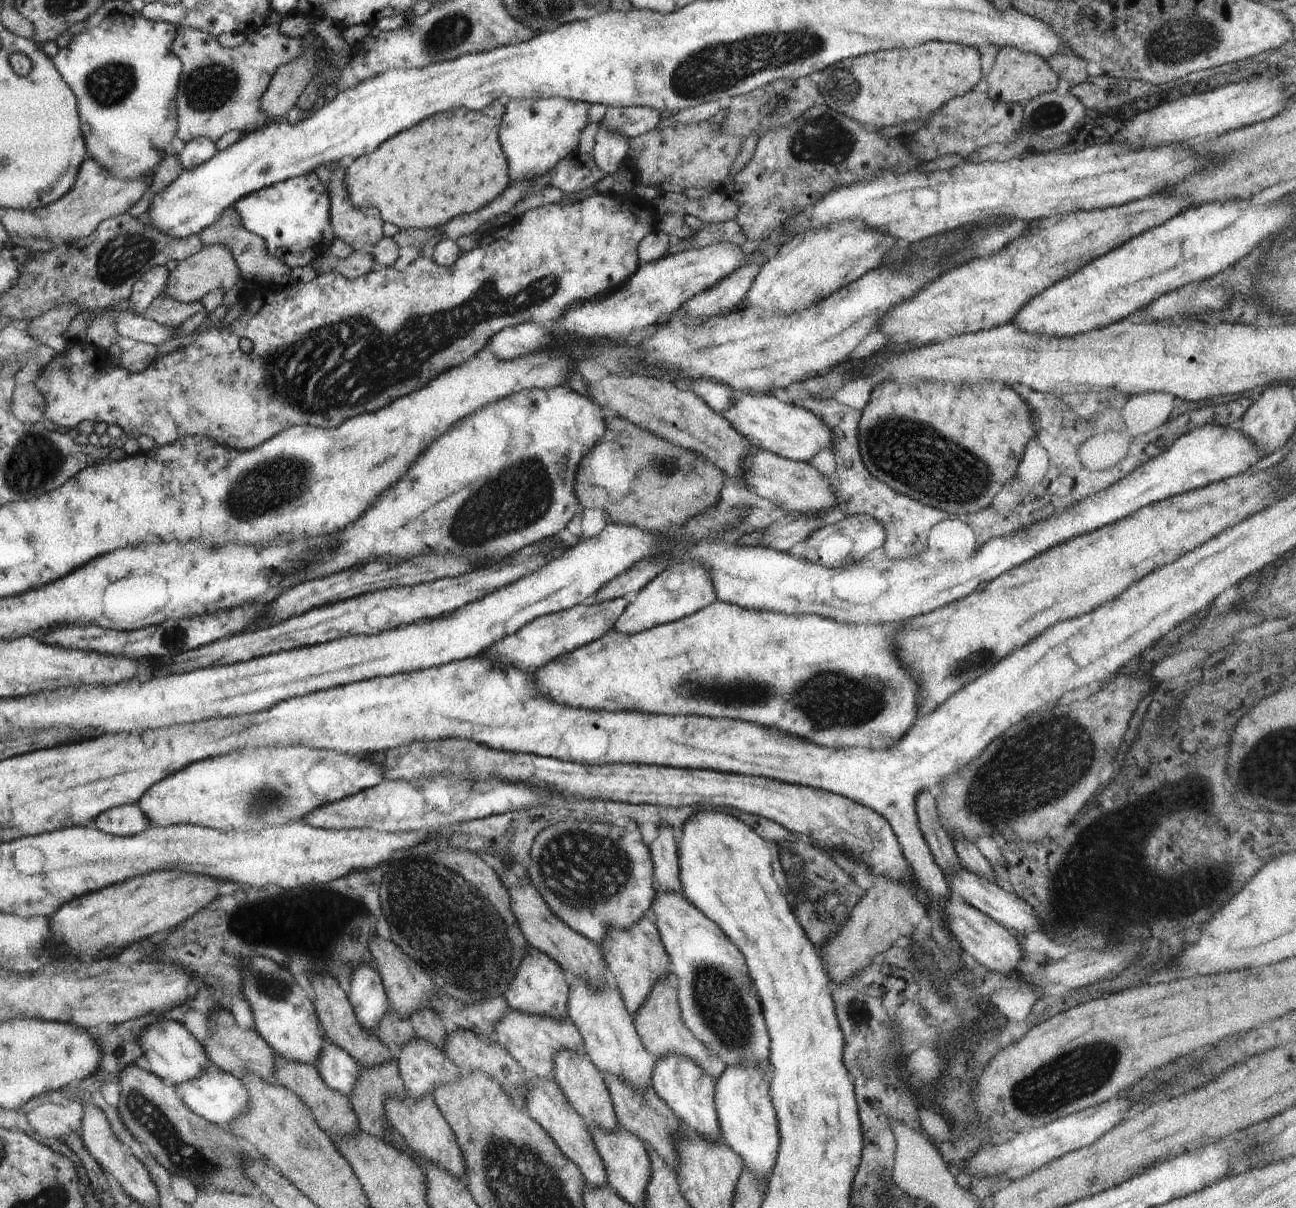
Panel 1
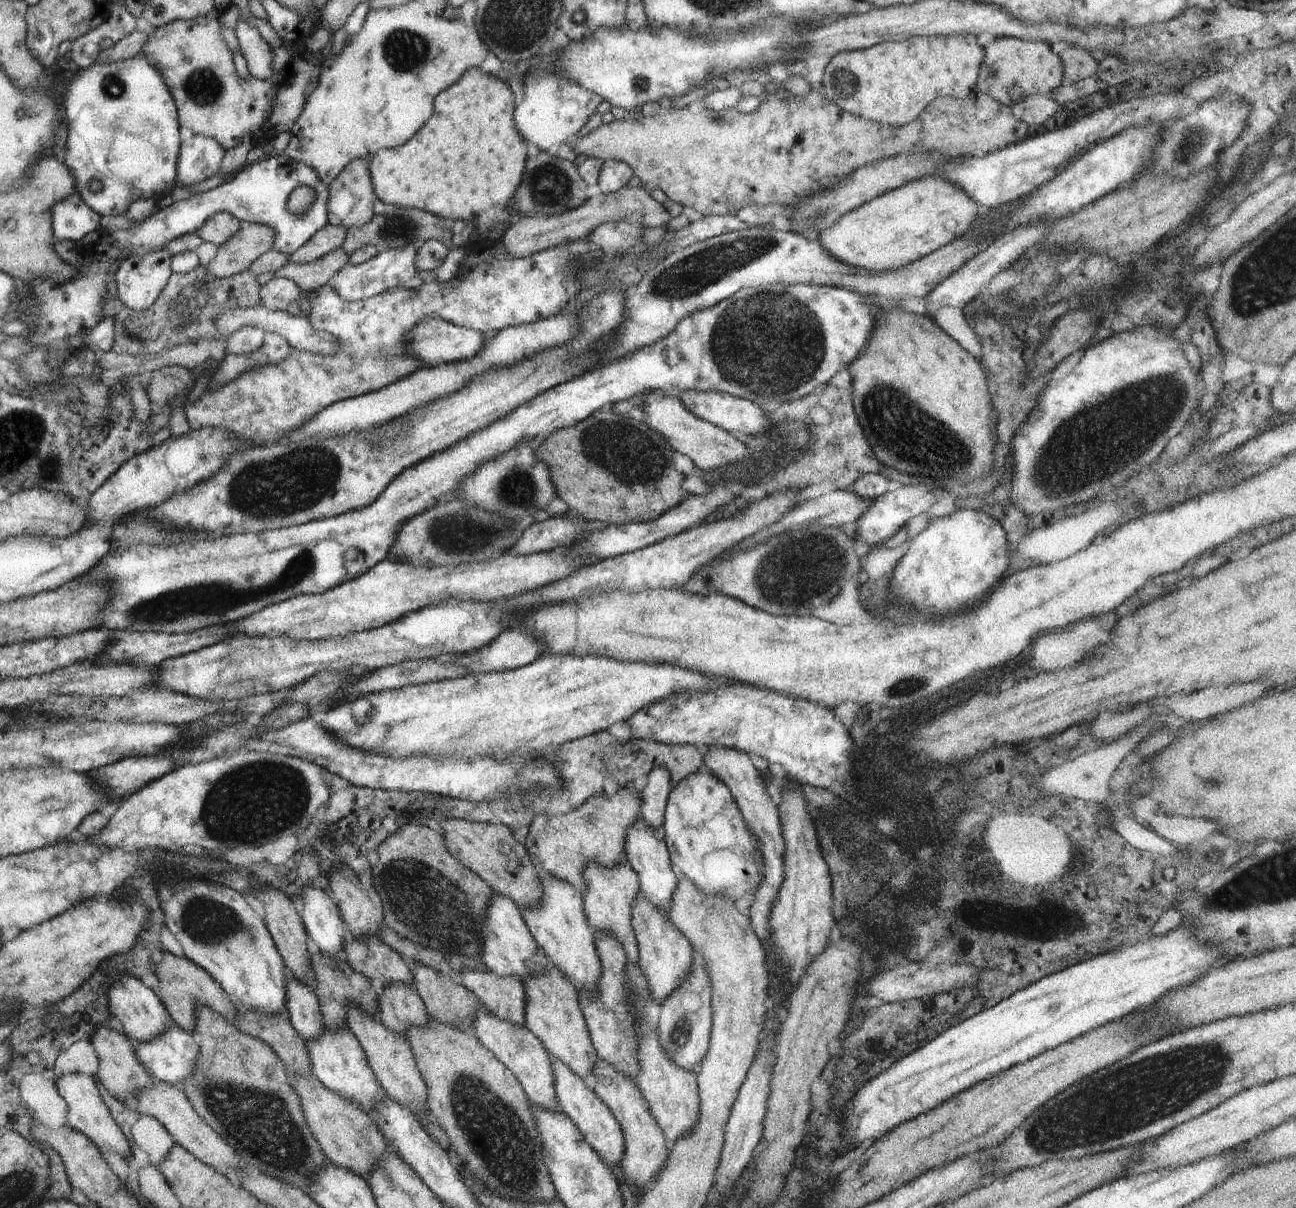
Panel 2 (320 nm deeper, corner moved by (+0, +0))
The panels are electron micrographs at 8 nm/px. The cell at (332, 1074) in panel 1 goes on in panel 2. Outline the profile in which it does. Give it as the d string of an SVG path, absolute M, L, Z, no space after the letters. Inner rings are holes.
M289 973L285 982L286 1014L292 1026L303 1036L304 1040L315 1039L324 1029L323 1014L312 986L305 985Z

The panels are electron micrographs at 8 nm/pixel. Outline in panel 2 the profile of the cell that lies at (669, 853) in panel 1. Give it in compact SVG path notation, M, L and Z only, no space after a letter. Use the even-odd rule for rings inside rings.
M662 765L653 768L648 774L648 782L641 794L642 811L640 818L647 825L654 827L661 839L664 838L663 831L665 808L671 788L671 774Z

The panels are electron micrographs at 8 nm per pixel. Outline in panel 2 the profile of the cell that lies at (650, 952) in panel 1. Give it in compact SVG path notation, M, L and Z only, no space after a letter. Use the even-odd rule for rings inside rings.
M590 861L583 870L585 887L582 890L584 912L589 924L596 931L608 931L620 941L624 947L627 960L633 963L639 960L639 946L632 926L632 903L635 896L640 893L640 883L636 871L624 863L613 867L605 867Z

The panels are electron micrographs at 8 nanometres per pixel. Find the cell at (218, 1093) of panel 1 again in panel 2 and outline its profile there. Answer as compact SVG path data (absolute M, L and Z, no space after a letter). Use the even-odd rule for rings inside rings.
M172 1023L167 1031L159 1034L156 1038L151 1038L146 1042L140 1042L136 1039L131 1040L130 1044L135 1050L135 1055L151 1073L152 1077L158 1081L164 1081L179 1087L179 1084L186 1078L191 1077L199 1046L193 1033L181 1029L175 1023Z

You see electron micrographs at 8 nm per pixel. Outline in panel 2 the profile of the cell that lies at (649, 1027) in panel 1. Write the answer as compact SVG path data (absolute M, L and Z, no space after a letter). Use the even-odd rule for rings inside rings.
M641 892L635 896L632 905L632 926L639 946L639 965L649 984L652 1002L661 1002L668 998L691 971L693 946L669 920L669 916L653 905Z

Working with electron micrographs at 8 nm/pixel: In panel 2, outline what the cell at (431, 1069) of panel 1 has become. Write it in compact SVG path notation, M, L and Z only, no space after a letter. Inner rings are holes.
M384 983L378 995L378 1018L393 1033L405 1036L407 1026L426 1026L429 1022L427 1008L424 1006L418 991L404 983Z

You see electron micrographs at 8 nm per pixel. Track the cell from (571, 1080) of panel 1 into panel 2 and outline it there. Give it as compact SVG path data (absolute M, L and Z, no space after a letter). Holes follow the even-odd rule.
M554 964L545 973L523 978L522 984L526 998L524 1022L528 1030L542 1041L552 1057L559 1058L585 1081L598 1056L578 1002L576 986Z

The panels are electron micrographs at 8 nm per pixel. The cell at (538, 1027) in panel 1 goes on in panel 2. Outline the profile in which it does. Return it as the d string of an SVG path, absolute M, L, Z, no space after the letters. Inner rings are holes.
M462 969L459 983L472 991L495 1017L524 1025L525 992L520 979L496 976L492 971L480 972L476 969Z

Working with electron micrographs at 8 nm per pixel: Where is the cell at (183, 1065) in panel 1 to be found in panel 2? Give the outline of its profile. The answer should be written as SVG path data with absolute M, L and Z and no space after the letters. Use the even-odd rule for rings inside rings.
M124 975L118 980L114 979L113 984L107 990L107 997L108 1012L122 1022L123 1032L130 1040L146 1042L167 1031L167 1028L174 1023L171 1014L166 1010L157 994L132 975Z

